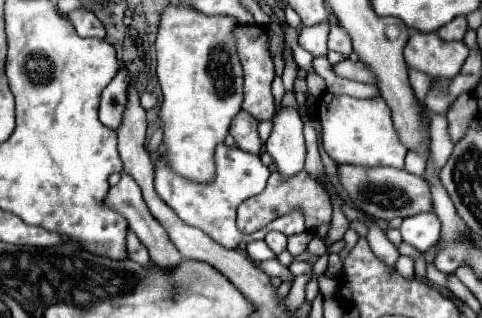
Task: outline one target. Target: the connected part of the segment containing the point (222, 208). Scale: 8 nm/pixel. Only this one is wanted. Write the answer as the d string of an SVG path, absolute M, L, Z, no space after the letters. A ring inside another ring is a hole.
M223 142L215 148L215 178L207 184L197 184L191 182L183 176L179 176L177 172L173 172L167 166L167 148L165 144L159 144L157 154L153 156L153 164L155 164L155 190L161 196L161 200L165 200L179 216L183 222L201 228L205 234L209 234L215 242L219 242L225 248L237 248L239 242L253 242L253 240L263 240L267 232L277 230L283 232L285 236L293 236L293 234L301 234L305 232L305 216L301 210L291 210L287 214L283 214L281 218L275 218L273 222L269 222L265 228L261 228L255 234L241 234L235 226L235 212L237 206L247 200L249 196L259 194L269 178L269 168L263 166L263 162L259 160L259 156L247 154L239 148L229 148Z

